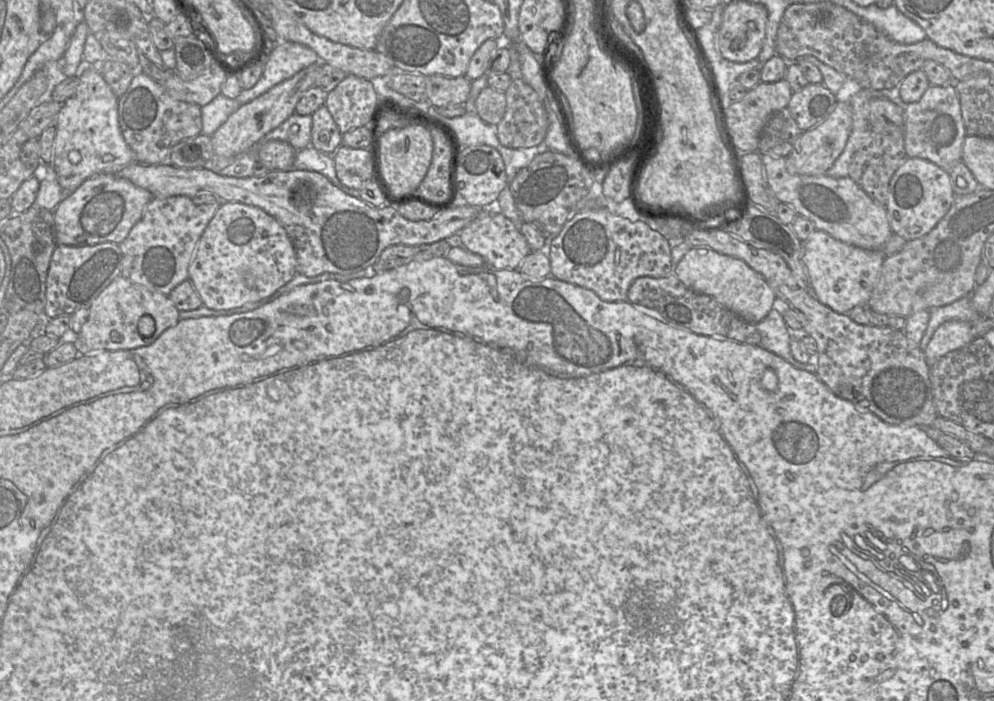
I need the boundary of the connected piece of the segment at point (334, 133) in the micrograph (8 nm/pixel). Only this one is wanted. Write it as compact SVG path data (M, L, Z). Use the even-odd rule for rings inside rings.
M325 105L312 115L311 145L324 154L331 154L342 145L342 135Z

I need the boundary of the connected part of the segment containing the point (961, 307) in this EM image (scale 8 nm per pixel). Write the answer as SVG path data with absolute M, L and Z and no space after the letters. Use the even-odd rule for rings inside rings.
M969 296L946 306L932 308L930 310L930 320L927 329L919 343L920 349L924 352L936 329L941 324L952 320L971 323L978 319L978 315Z

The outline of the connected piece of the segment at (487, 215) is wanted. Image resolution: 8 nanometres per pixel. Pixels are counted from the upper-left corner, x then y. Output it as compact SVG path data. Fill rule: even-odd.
M494 208L481 210L480 215L464 227L456 236L457 243L469 251L481 255L485 264L494 270L518 270L531 249L519 231L519 226Z

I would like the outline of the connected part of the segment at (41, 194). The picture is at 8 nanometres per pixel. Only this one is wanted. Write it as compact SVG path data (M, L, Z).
M40 162L34 172L39 181L39 191L35 200L36 205L49 211L55 210L59 203L72 193L63 191L58 183L57 175L49 163Z

